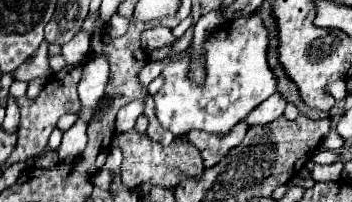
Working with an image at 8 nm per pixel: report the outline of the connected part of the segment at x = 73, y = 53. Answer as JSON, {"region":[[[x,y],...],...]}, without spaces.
{"region":[[[80,31],[71,41],[62,46],[61,54],[67,64],[77,64],[86,59],[89,45],[89,35],[85,31]]]}

